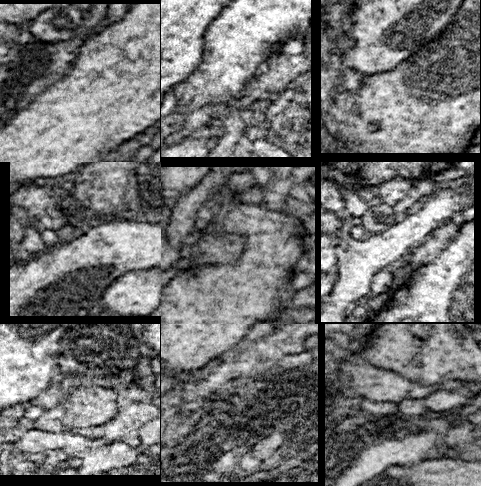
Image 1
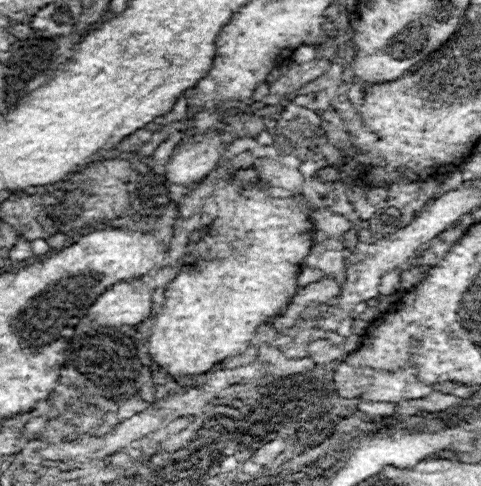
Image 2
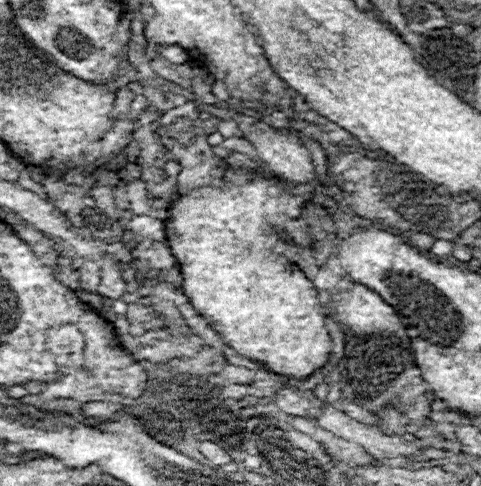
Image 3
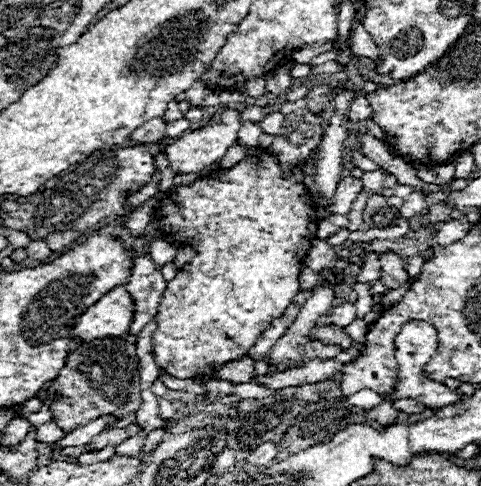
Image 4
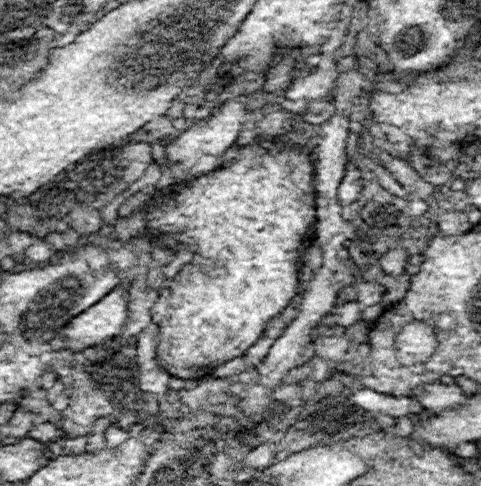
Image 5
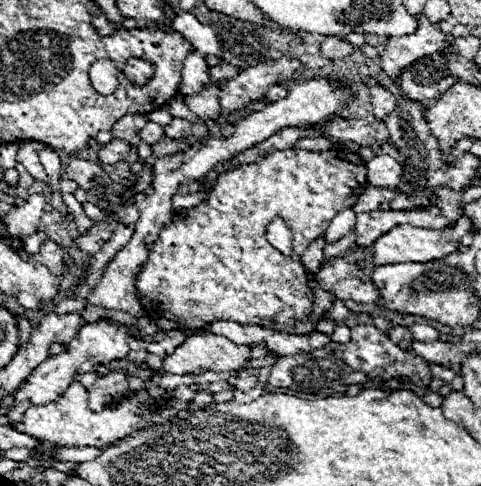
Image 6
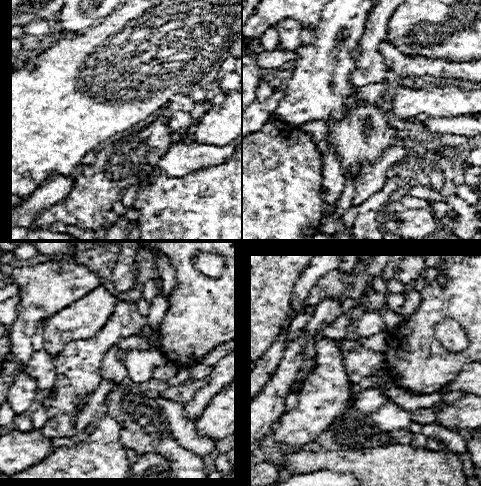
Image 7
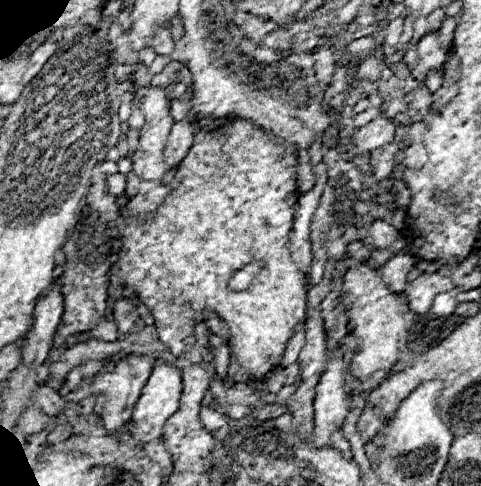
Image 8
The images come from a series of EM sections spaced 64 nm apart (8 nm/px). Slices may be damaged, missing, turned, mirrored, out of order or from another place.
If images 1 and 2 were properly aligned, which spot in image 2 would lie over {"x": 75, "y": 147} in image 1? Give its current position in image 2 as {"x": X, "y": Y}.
{"x": 76, "y": 143}

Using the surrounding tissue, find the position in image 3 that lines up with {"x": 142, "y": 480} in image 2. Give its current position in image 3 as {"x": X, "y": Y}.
{"x": 338, "y": 480}

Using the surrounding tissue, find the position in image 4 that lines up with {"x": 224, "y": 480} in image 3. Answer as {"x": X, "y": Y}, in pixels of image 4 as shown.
{"x": 256, "y": 480}

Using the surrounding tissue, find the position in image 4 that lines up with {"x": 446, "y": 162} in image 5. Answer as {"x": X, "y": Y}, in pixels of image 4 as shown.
{"x": 446, "y": 162}

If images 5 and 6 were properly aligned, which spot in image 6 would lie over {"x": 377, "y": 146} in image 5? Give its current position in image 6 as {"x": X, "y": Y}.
{"x": 74, "y": 260}

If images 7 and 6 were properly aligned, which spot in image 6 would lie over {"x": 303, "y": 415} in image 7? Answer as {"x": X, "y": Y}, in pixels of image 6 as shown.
{"x": 274, "y": 78}

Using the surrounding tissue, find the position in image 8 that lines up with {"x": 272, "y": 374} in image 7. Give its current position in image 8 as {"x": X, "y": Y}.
{"x": 324, "y": 330}

